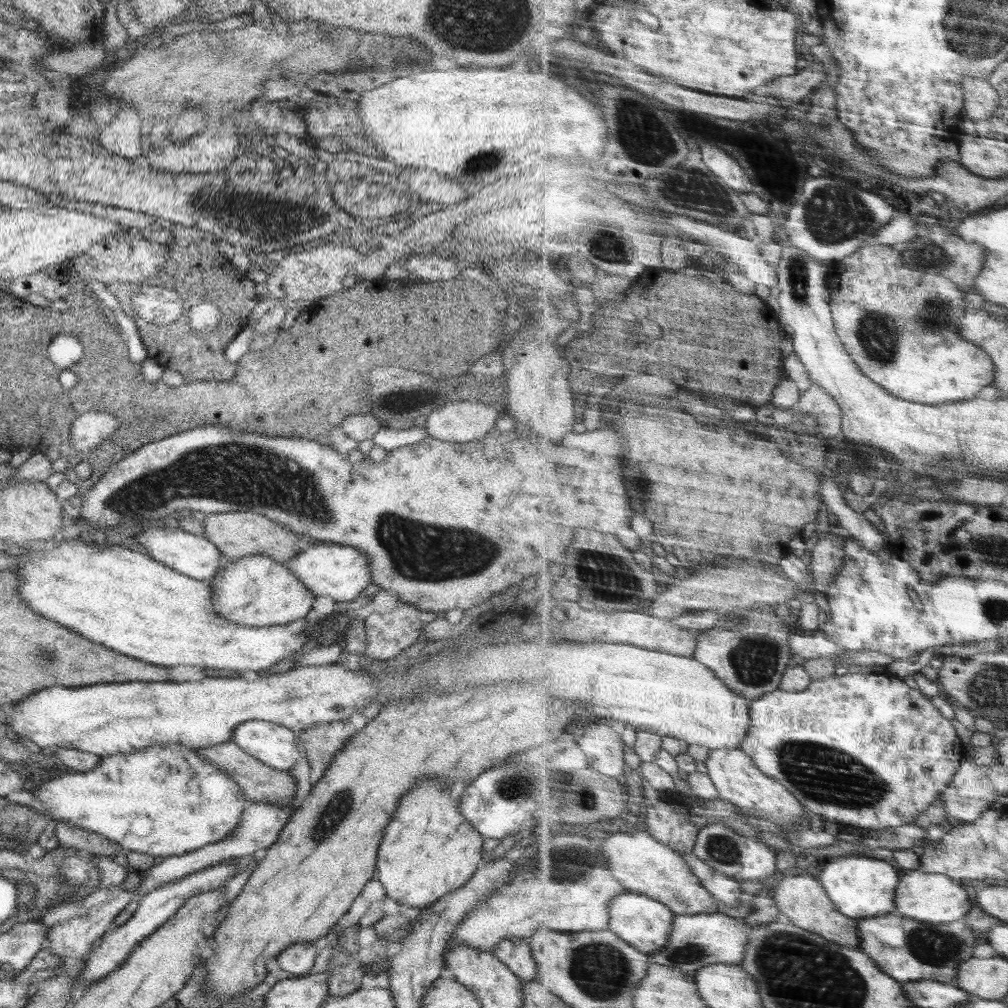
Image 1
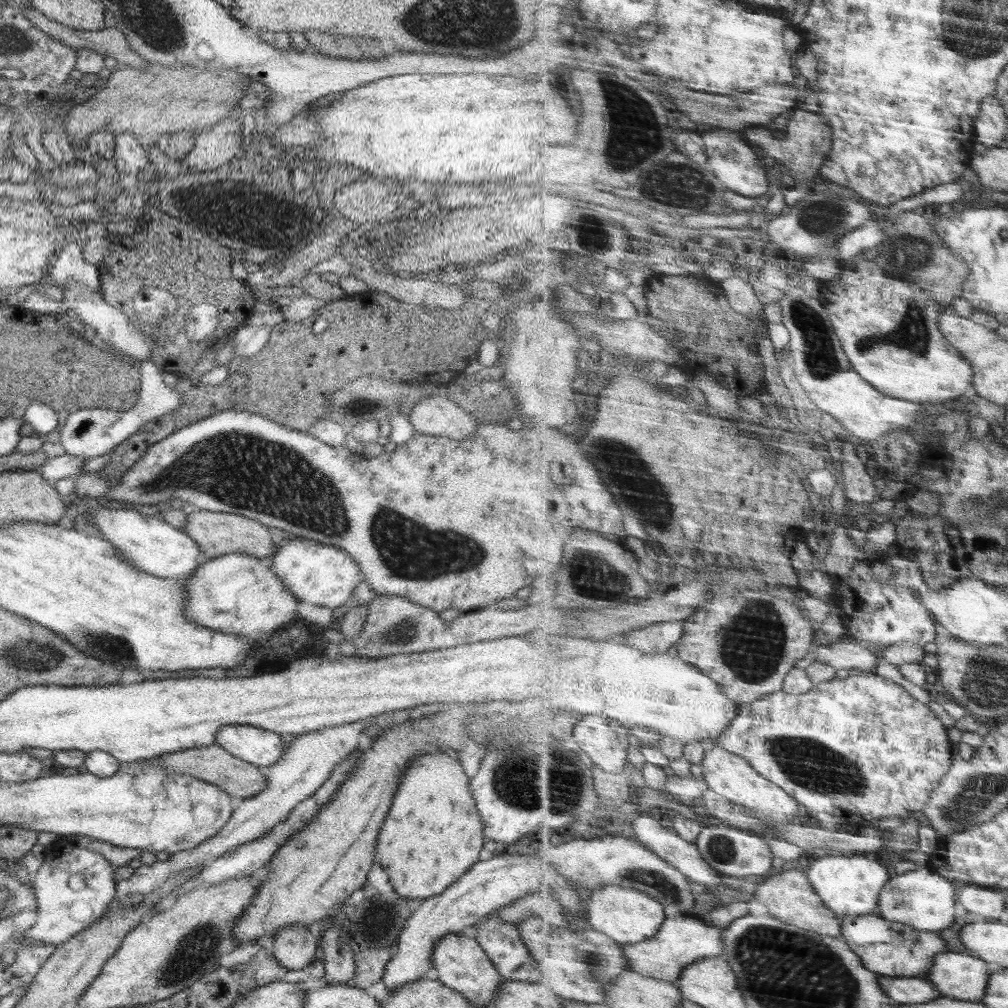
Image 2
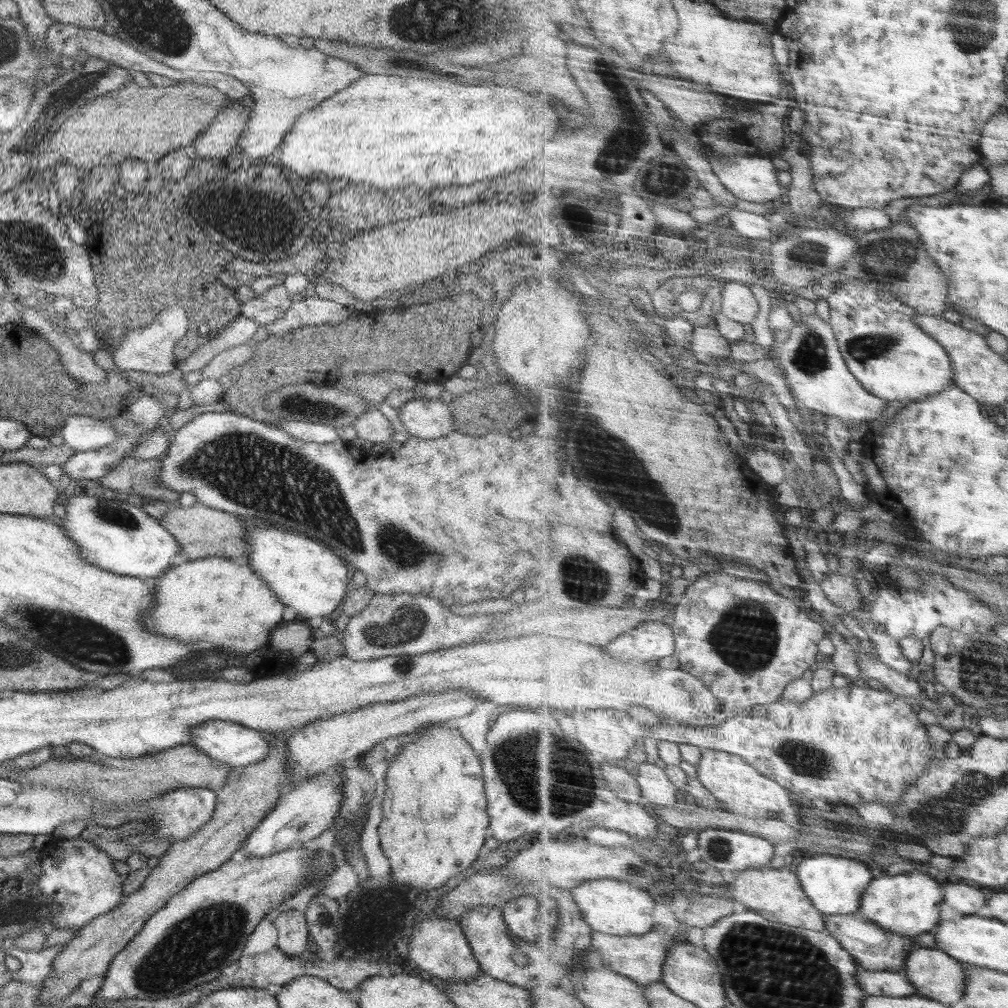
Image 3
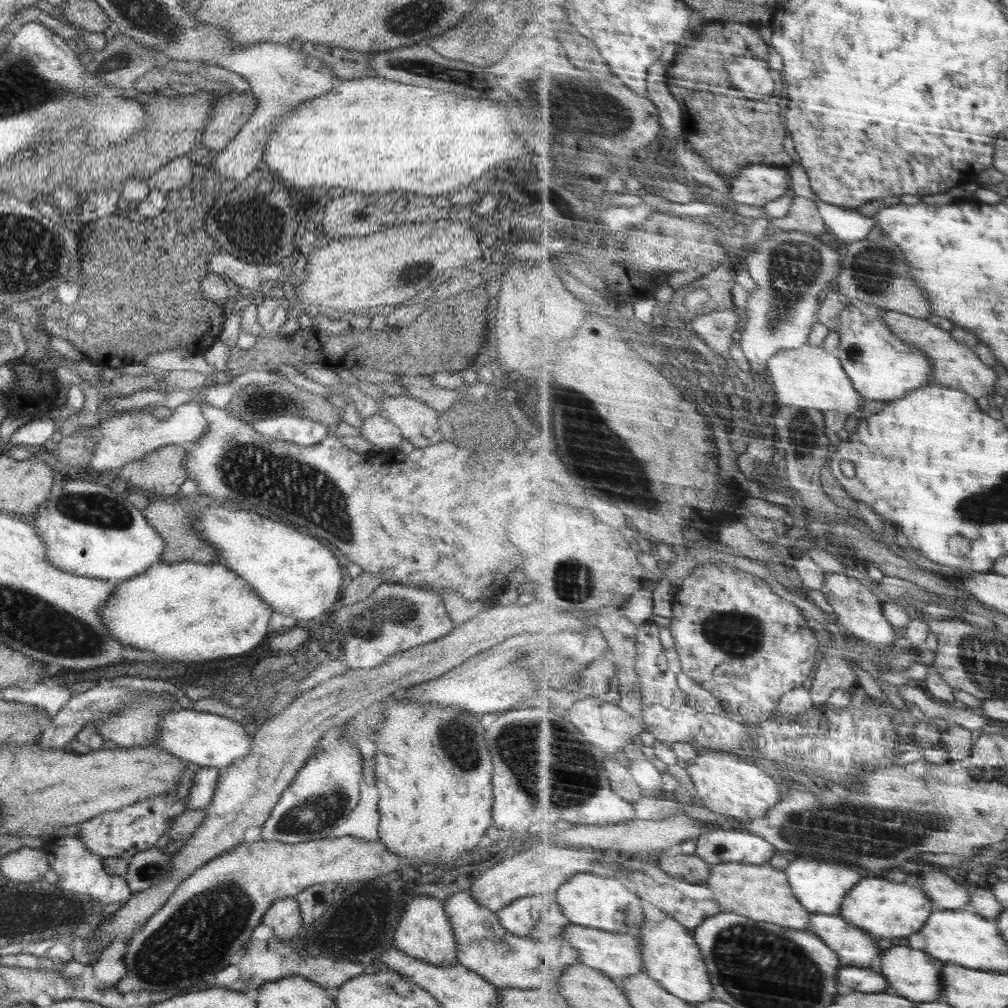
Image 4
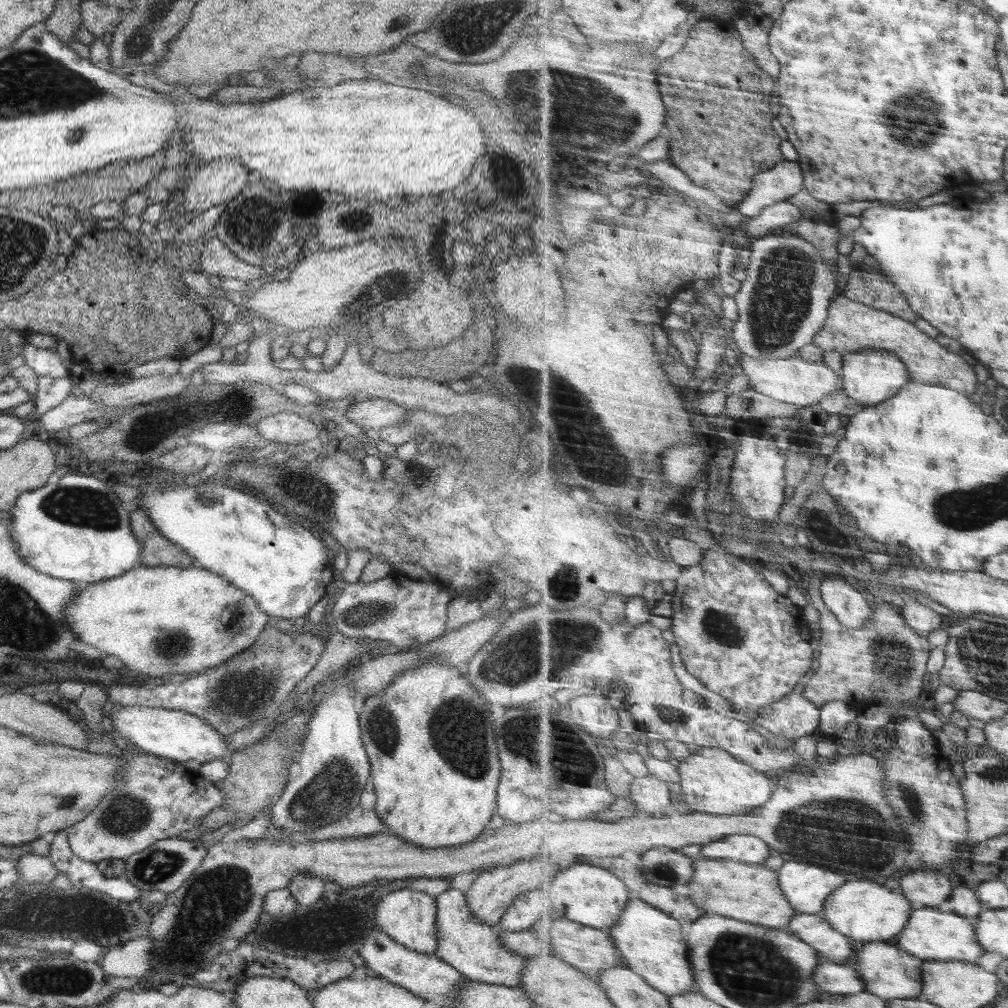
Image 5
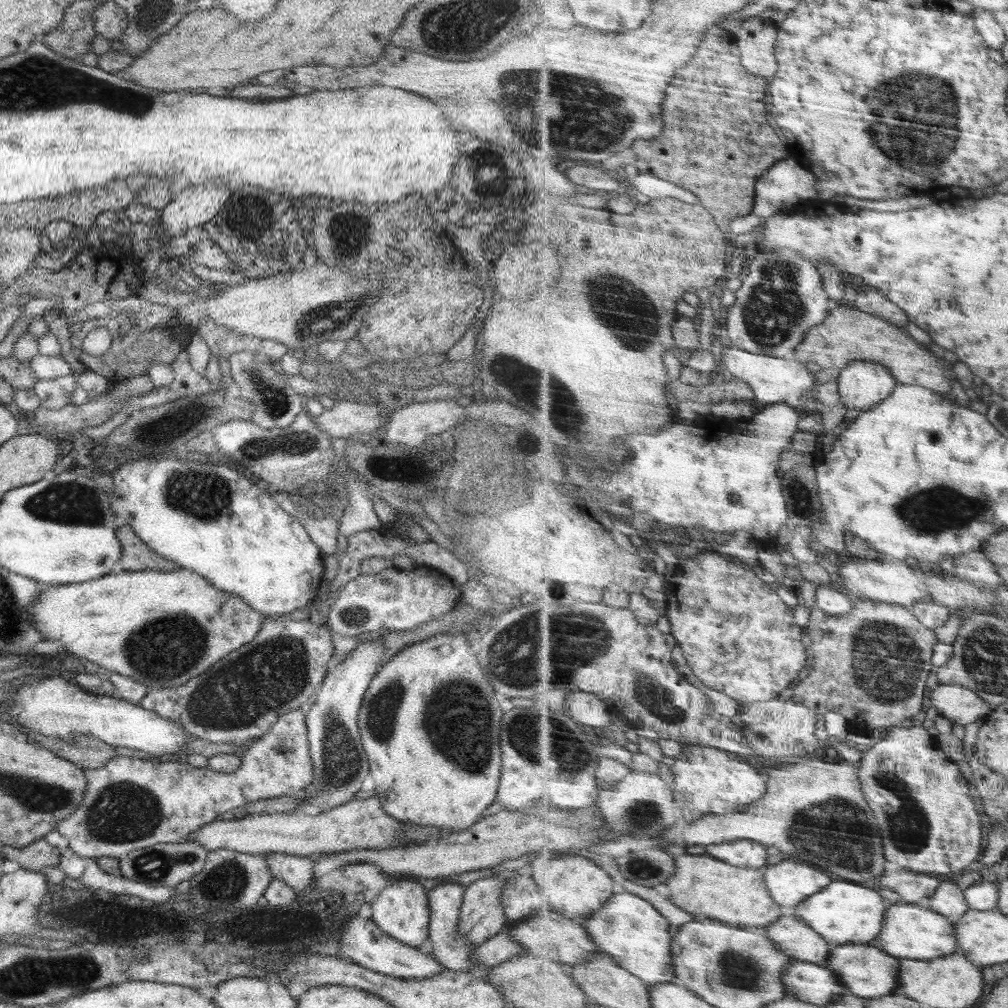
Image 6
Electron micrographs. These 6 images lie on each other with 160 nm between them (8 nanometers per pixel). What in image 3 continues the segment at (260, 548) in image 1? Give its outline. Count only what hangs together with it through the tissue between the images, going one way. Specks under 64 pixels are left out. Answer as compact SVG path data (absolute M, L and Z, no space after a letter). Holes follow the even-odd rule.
M196 502L191 507L172 508L165 514L165 517L158 521L178 541L179 554L190 561L206 557L243 561L250 554L244 522L228 512L208 508L204 504Z

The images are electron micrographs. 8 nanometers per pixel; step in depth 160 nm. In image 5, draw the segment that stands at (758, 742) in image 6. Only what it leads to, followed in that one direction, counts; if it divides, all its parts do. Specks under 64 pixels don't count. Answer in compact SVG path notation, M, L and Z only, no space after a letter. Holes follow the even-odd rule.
M792 693L758 710L756 722L776 735L814 736L821 729L821 708L803 693Z

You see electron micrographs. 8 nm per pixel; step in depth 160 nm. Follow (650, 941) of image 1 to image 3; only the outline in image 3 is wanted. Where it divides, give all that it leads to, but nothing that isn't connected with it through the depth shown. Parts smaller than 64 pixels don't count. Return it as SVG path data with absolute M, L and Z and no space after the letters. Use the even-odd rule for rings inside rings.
M604 878L588 882L574 889L573 895L574 900L581 905L585 919L596 931L618 936L636 936L653 930L652 910L656 908L656 900L650 892L620 879Z

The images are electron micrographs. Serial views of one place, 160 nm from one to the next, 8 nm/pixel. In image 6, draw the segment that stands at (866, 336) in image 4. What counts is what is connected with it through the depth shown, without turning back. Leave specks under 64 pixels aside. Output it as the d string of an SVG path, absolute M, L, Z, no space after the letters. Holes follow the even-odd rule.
M874 360L850 363L838 379L843 405L860 411L869 411L890 399L900 384L885 364Z

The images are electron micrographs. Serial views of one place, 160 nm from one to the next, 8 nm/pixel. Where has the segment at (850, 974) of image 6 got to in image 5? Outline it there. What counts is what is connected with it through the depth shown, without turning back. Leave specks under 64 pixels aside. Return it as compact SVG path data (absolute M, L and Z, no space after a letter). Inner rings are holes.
M885 941L865 943L857 950L857 955L853 956L850 964L864 976L868 984L867 990L878 996L892 1000L920 997L925 988L924 964L926 960L904 950Z

